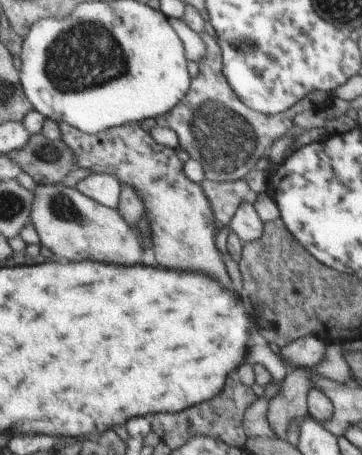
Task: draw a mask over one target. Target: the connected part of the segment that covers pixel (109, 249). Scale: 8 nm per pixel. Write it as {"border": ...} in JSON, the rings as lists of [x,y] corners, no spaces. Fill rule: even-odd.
{"border":[[[37,184],[30,208],[30,223],[33,224],[40,244],[51,250],[58,260],[92,260],[118,266],[144,264],[140,233],[124,222],[118,210],[112,210],[84,196],[76,188],[59,184]]]}

